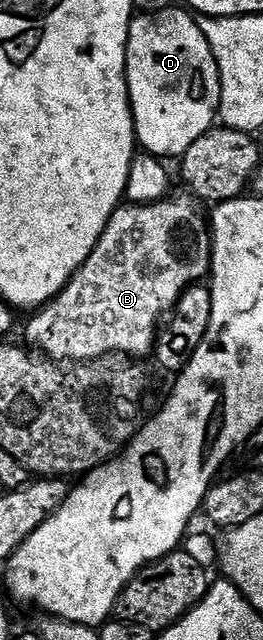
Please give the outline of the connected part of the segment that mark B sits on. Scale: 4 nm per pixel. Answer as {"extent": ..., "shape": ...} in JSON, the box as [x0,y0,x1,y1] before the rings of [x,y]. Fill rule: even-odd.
{"extent":[27,193,211,364],"shape":[[[182,193],[183,194],[177,195],[176,198],[174,198],[174,196],[168,196],[161,202],[153,202],[150,204],[123,204],[120,205],[118,210],[113,212],[113,216],[109,220],[109,224],[105,228],[101,240],[93,248],[89,260],[85,260],[85,264],[77,271],[74,277],[71,278],[71,283],[59,293],[58,297],[47,303],[47,305],[42,307],[38,312],[30,315],[31,323],[27,326],[27,338],[32,342],[30,345],[34,347],[36,351],[42,352],[46,357],[60,364],[93,362],[105,358],[109,354],[125,354],[132,360],[143,360],[146,354],[148,357],[148,355],[154,351],[157,327],[174,311],[175,305],[179,302],[181,295],[187,291],[189,287],[202,283],[211,272],[210,241],[203,240],[203,242],[194,242],[194,238],[199,238],[202,234],[204,237],[204,235],[208,233],[208,219],[205,217],[205,214],[199,211],[200,203],[196,201],[190,193]]]}

